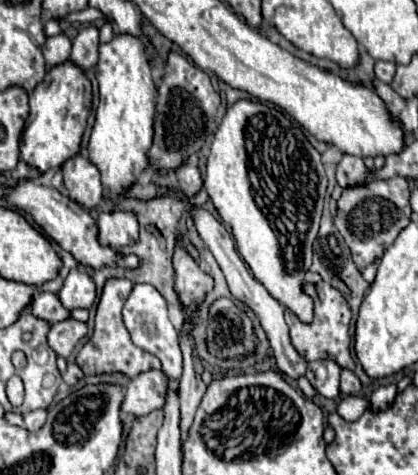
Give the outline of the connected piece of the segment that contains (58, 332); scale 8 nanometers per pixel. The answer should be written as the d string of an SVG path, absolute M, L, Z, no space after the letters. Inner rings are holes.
M63 320L63 322L57 322L51 326L51 330L47 334L47 342L57 356L69 358L75 344L85 334L87 334L87 324L77 322L77 320Z

